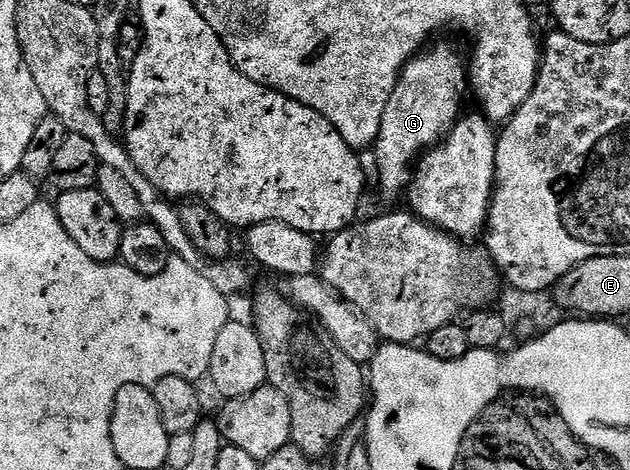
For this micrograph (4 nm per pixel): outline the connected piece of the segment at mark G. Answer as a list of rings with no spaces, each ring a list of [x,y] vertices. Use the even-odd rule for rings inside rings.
[[[440,42],[434,46],[415,54],[401,68],[394,92],[390,92],[390,100],[386,100],[386,112],[382,112],[382,124],[378,128],[374,153],[378,164],[378,185],[388,198],[396,198],[399,194],[401,197],[407,191],[414,173],[414,163],[443,139],[462,114],[460,105],[464,102],[464,90],[466,94],[470,86],[466,79],[465,55],[463,58],[448,42]]]

